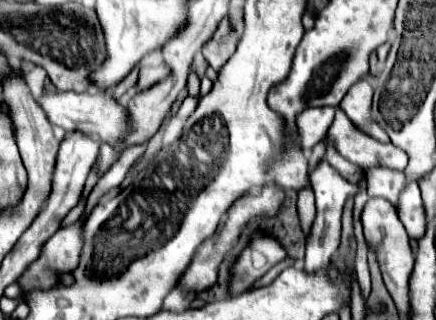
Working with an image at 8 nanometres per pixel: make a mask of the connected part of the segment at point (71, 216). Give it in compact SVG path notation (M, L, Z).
M87 199L80 201L75 208L73 208L67 216L64 218L63 222L61 223L61 227L69 226L76 222L81 215L86 206Z

